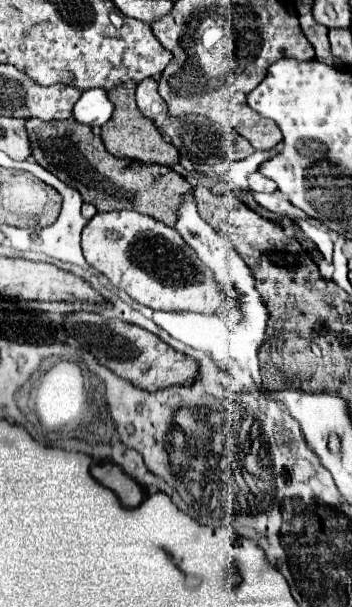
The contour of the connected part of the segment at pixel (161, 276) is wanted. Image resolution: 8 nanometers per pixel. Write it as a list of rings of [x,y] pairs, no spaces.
[[[137,211],[95,213],[83,229],[83,255],[87,263],[97,273],[105,275],[115,289],[125,291],[129,297],[151,309],[189,309],[201,313],[229,309],[239,317],[235,301],[231,297],[223,299],[217,293],[211,273],[207,275],[205,265],[197,261],[197,255],[185,245],[181,235],[149,215]]]

